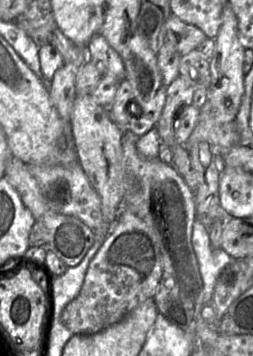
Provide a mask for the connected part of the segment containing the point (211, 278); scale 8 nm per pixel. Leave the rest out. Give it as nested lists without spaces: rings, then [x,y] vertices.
[[[196,219],[192,227],[191,243],[197,259],[202,283],[202,308],[209,303],[217,278],[223,268],[233,259],[222,248],[213,248],[208,228]]]

